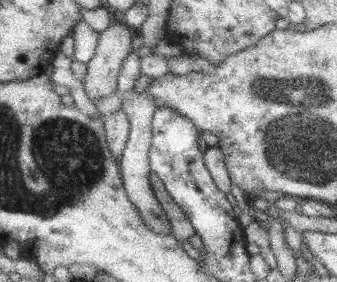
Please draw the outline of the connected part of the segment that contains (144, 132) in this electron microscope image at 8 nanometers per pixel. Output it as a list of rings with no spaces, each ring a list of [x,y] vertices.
[[[137,91],[127,92],[127,94],[121,93],[121,99],[123,100],[123,110],[127,113],[131,122],[130,139],[123,157],[119,161],[127,195],[133,200],[135,208],[139,210],[141,218],[143,218],[143,222],[147,226],[155,233],[161,235],[171,234],[173,225],[171,225],[168,214],[155,195],[150,178],[153,172],[150,154],[154,141],[154,115],[158,111],[158,106],[155,104],[153,96],[147,91],[143,93],[137,93]]]

